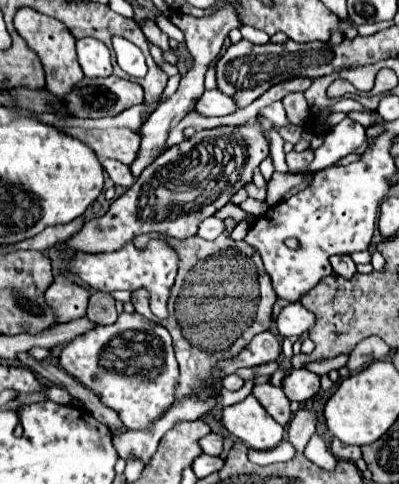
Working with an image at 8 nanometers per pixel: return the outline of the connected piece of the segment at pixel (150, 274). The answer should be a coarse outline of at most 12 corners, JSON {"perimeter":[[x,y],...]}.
{"perimeter":[[163,241],[143,251],[75,253],[71,271],[95,291],[149,289],[169,315],[177,253]]}

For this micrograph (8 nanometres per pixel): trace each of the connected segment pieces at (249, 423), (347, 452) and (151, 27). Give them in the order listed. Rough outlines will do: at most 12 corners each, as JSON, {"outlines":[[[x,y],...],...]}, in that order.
{"outlines":[[[247,395],[223,409],[223,425],[249,447],[267,451],[283,441]],[[331,441],[331,453],[337,459],[357,461],[361,459],[361,447],[351,447]],[[145,19],[139,23],[149,43],[157,45],[163,53],[173,51],[167,35]]]}

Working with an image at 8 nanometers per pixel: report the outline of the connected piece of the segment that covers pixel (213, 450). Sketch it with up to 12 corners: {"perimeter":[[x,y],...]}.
{"perimeter":[[209,433],[201,443],[203,453],[219,457],[223,437]]}

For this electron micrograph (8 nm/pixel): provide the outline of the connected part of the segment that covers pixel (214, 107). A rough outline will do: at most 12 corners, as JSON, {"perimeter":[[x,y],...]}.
{"perimeter":[[203,91],[193,111],[203,117],[235,111],[231,97]]}

